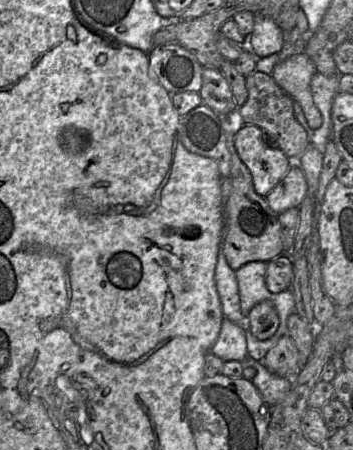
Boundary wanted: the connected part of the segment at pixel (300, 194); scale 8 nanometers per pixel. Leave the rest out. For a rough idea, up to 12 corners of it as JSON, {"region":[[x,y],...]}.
{"region":[[299,158],[264,197],[277,215],[308,195]]}

